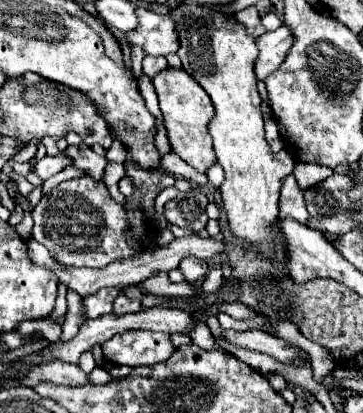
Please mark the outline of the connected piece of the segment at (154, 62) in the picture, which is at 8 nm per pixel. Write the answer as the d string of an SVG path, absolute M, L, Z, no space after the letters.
M146 56L144 58L144 72L152 78L152 76L156 76L160 70L164 70L164 68L168 68L168 64L166 64L166 58L164 56Z

